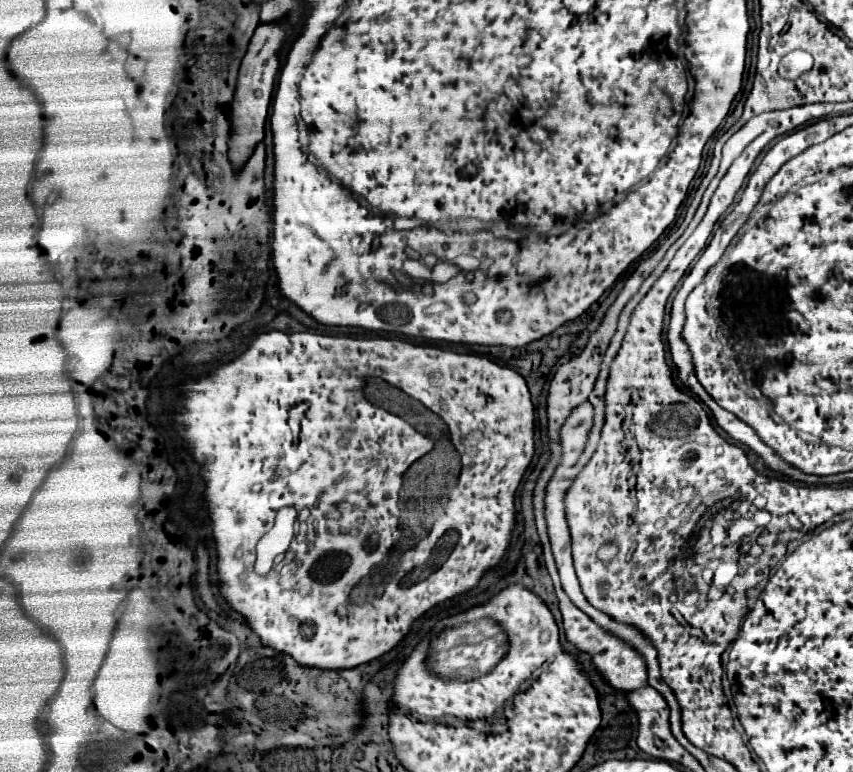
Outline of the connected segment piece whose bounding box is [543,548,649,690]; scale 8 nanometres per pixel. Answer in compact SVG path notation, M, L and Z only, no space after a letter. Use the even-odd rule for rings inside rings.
M543 548L543 556L545 556L547 570L549 570L549 574L551 574L551 578L553 578L553 584L555 584L555 594L557 594L557 598L559 598L559 608L561 608L561 614L563 614L563 626L565 626L567 640L573 642L573 644L577 644L577 646L579 646L579 652L589 652L589 654L593 656L593 664L607 676L607 680L609 680L609 684L611 684L613 688L617 688L617 690L637 690L637 688L647 686L649 674L647 674L645 656L639 654L639 650L637 650L631 642L619 638L617 634L613 634L613 632L609 632L609 630L605 630L605 628L601 628L601 626L595 624L585 612L581 612L581 610L569 600L569 596L567 596L567 594L563 592L563 588L561 588L559 574L557 574L557 568L555 568L555 560L553 560L553 556L551 556L551 548ZM597 660L603 660L605 664L601 666Z

